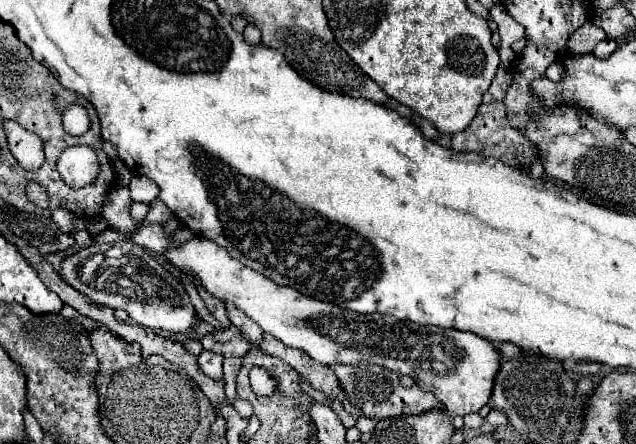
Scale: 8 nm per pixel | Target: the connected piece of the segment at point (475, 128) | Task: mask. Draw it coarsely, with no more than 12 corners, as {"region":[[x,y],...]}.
{"region":[[503,102],[481,104],[455,152],[529,172],[539,150],[511,128]]}

